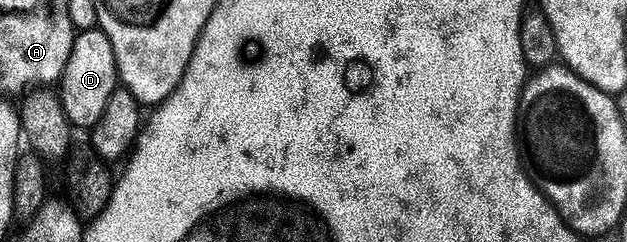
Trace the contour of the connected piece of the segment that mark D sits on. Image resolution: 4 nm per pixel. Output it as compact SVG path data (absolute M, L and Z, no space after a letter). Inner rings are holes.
M99 27L83 30L73 45L73 54L58 89L60 101L64 105L65 113L72 125L77 130L95 129L96 124L102 119L102 115L106 115L108 104L120 84L120 71L116 66L116 55L110 39Z

